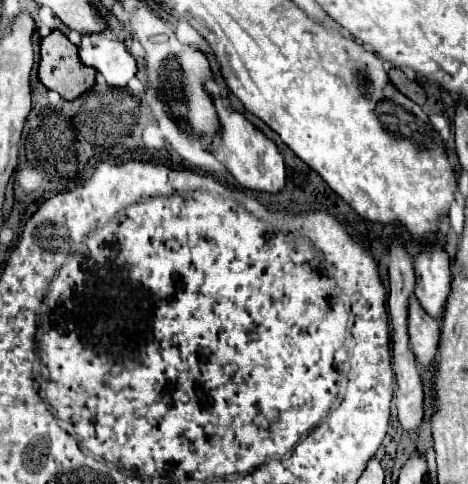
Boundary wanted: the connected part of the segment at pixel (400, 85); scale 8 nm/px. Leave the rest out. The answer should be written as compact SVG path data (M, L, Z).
M391 69L389 71L389 79L391 79L391 83L401 91L401 93L405 93L411 101L415 101L415 103L419 103L419 105L423 105L425 103L425 91L423 91L423 87L415 81L415 79L409 79L403 71L399 71L399 69Z

